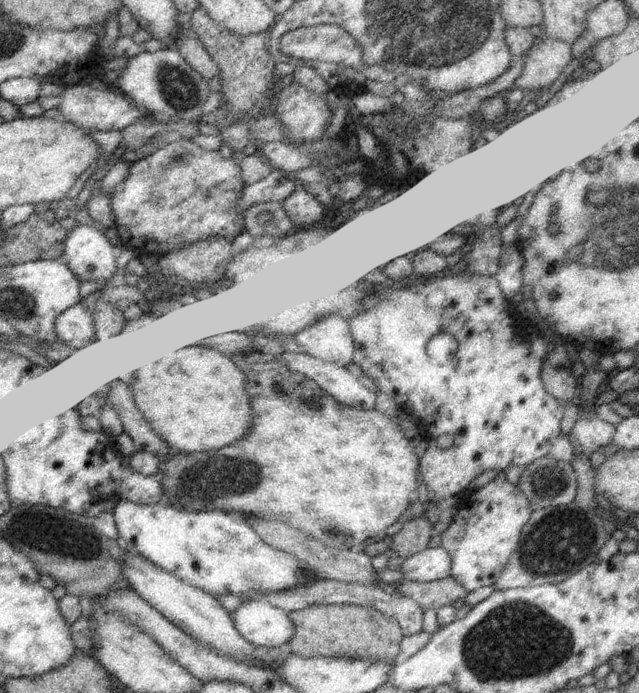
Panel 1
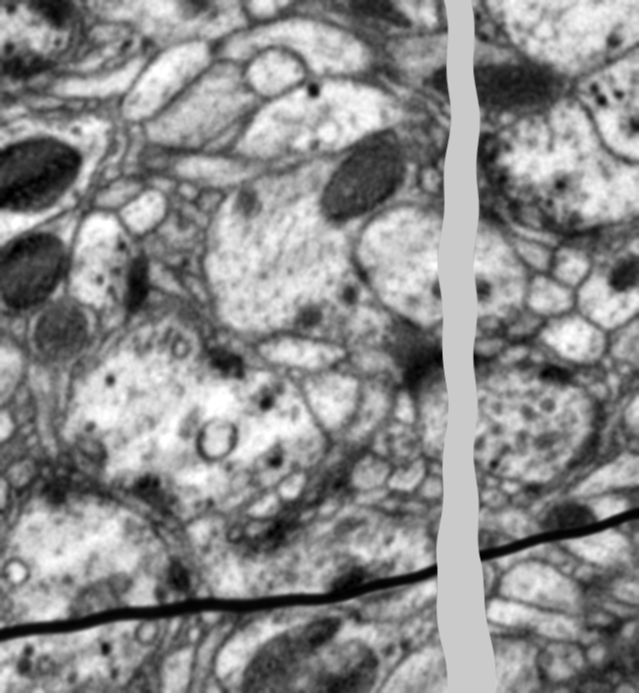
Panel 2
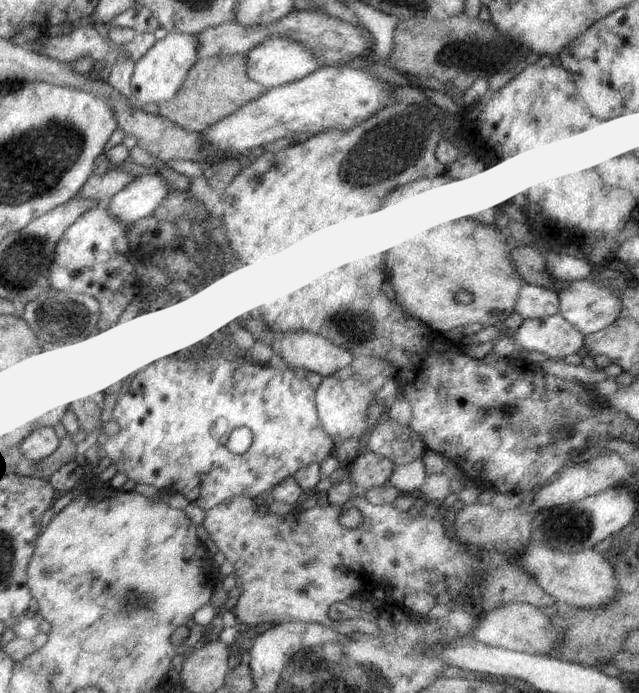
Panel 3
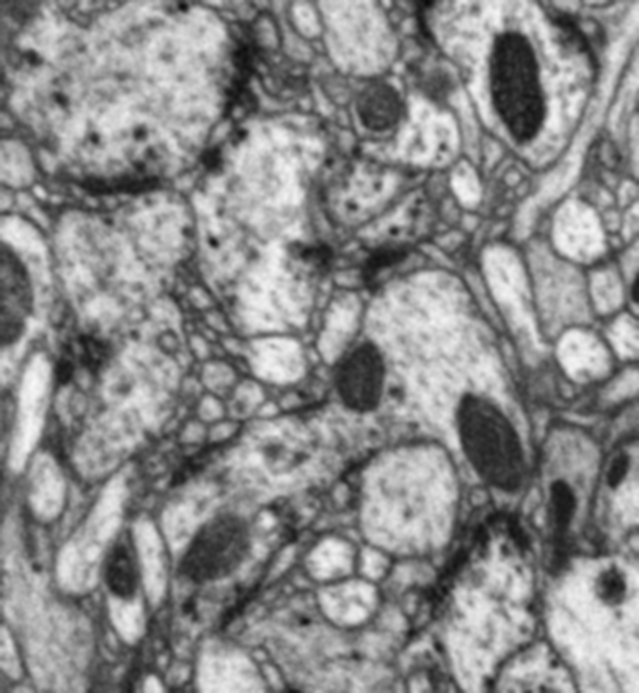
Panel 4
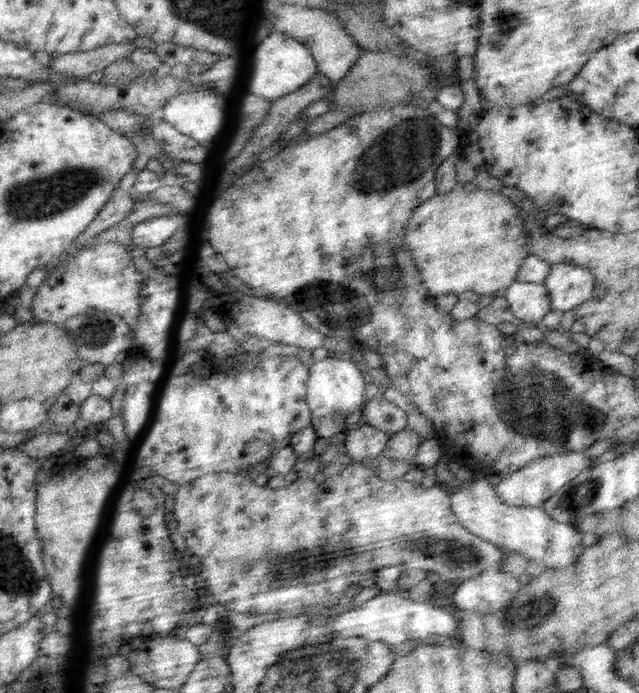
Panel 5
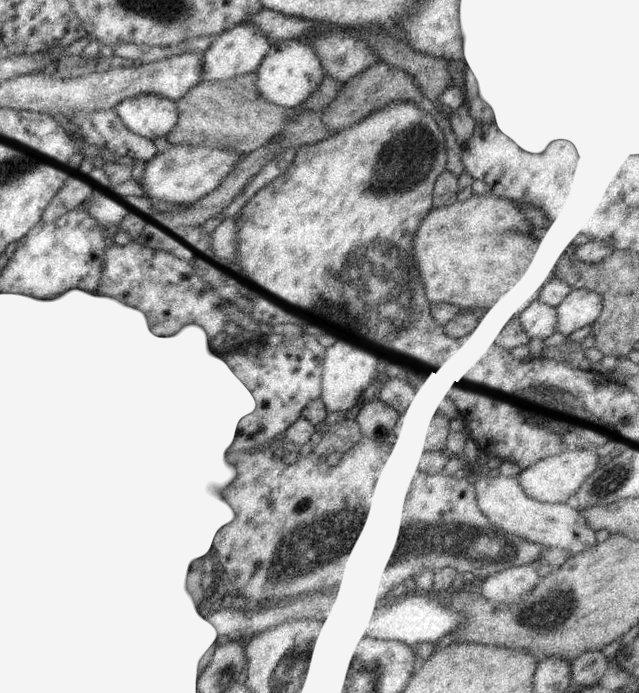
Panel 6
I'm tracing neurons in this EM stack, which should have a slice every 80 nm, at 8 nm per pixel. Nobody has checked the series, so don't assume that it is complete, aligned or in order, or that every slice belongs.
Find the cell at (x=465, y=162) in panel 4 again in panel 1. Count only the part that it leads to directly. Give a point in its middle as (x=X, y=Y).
(x=432, y=564)

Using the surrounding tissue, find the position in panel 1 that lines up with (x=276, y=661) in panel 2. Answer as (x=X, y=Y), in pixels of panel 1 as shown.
(x=448, y=42)

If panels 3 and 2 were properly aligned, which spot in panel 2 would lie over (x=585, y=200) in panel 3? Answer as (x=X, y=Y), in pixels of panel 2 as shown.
(x=604, y=198)

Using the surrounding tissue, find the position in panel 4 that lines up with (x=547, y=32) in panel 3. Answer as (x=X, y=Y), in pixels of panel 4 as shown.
(x=572, y=623)

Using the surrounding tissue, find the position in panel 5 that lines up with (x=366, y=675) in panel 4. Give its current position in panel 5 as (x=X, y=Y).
(x=638, y=257)

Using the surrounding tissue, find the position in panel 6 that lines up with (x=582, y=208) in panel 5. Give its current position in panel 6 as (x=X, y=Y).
(x=596, y=228)

